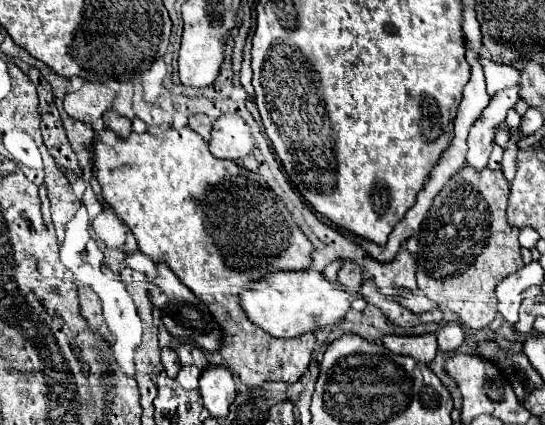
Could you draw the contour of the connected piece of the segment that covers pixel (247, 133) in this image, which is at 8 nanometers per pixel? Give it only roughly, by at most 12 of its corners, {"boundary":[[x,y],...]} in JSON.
{"boundary":[[238,115],[214,121],[210,153],[218,159],[252,155],[254,137]]}

